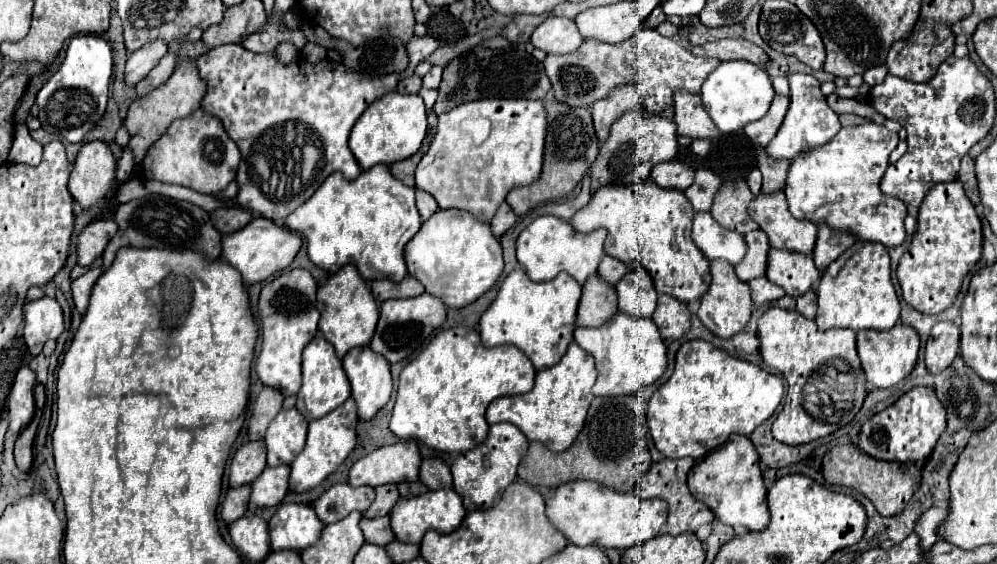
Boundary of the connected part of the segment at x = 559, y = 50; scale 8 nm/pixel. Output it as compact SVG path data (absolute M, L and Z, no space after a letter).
M547 17L531 35L533 47L551 55L573 53L583 41L585 39L579 35L575 21L567 17Z

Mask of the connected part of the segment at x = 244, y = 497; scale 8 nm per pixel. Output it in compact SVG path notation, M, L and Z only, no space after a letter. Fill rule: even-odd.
M251 487L229 489L229 493L225 495L225 501L221 505L221 519L225 523L233 523L235 519L243 517L247 513L249 495L251 495Z

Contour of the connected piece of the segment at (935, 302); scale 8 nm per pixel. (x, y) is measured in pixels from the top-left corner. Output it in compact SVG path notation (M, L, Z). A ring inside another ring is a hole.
M951 181L937 185L927 193L917 223L917 233L899 261L897 279L903 299L913 309L925 315L937 315L955 303L963 279L981 259L981 217L977 215L971 199L965 195L963 185L959 185L959 181Z

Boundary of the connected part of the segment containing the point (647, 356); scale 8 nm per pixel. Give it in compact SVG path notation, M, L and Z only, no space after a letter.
M615 313L603 327L575 329L575 341L595 357L597 381L593 385L593 395L633 395L639 389L653 385L667 369L667 347L653 319L635 319L631 315Z

